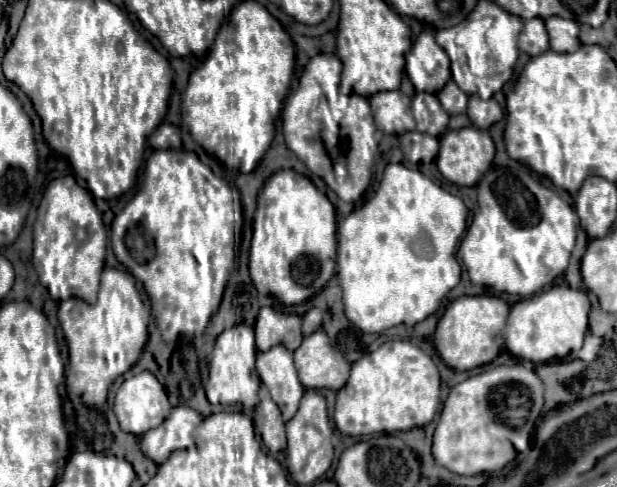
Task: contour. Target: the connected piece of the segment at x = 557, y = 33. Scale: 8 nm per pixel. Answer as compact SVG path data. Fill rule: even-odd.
M548 17L544 19L546 31L550 35L550 49L556 53L572 53L582 43L578 39L578 23L572 19L562 17Z

